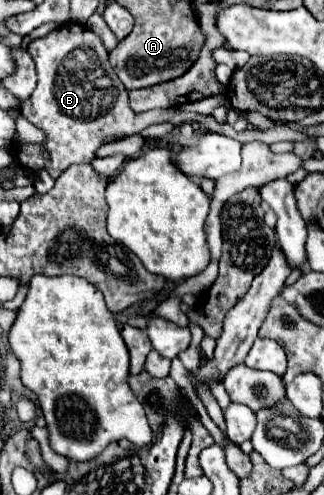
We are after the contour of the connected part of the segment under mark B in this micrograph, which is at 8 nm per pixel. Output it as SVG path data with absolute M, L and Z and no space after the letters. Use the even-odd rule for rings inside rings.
M79 23L61 25L53 29L49 35L29 41L27 51L35 59L39 81L33 95L21 105L21 115L45 133L45 141L39 145L21 145L17 153L25 149L29 161L35 163L35 169L45 169L53 179L57 179L61 171L73 163L91 163L95 159L95 151L101 145L105 145L107 139L123 139L127 135L141 133L149 125L163 121L171 121L175 125L202 122L213 132L230 136L241 143L261 141L270 146L281 141L304 142L308 139L304 133L293 131L283 125L275 125L264 131L245 129L236 132L232 126L219 123L212 115L191 111L175 113L173 109L153 109L147 113L135 113L129 107L127 89L119 81L119 77L115 77L115 71L109 65L107 49L103 47L101 39L91 29L85 29L85 25ZM75 57L85 57L85 63L79 63ZM43 153L47 153L49 159L45 159Z

